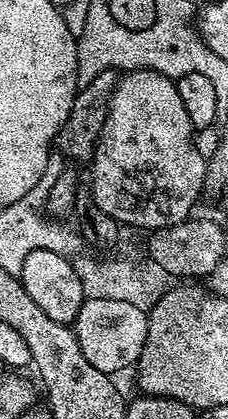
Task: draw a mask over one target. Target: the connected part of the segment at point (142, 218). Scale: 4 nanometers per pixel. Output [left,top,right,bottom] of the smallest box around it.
[89,70,208,232]

